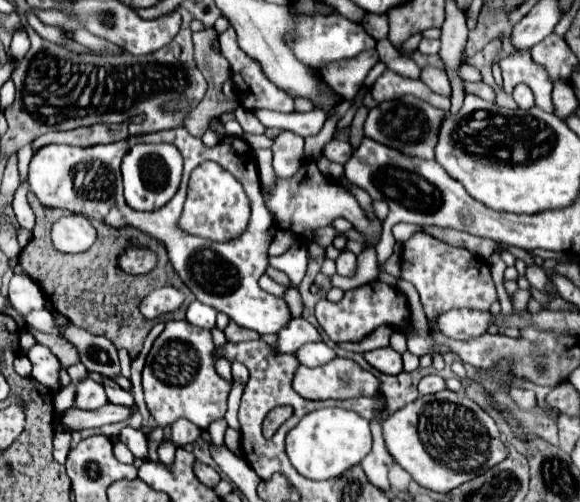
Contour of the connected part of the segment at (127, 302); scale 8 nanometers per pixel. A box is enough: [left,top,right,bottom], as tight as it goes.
[19,193,181,357]

